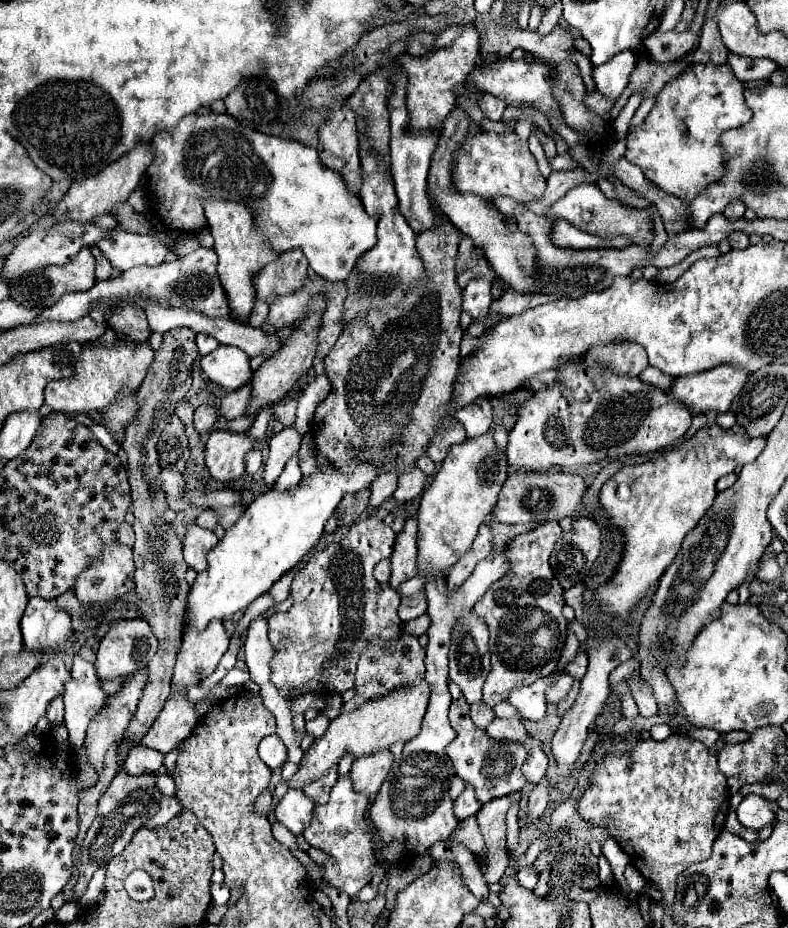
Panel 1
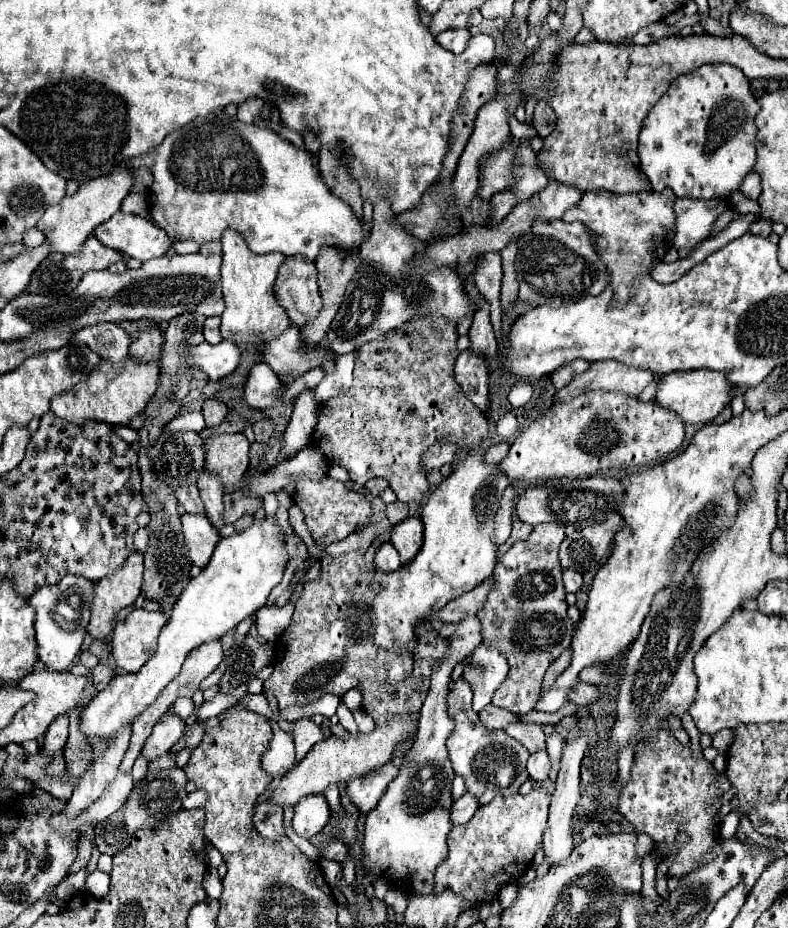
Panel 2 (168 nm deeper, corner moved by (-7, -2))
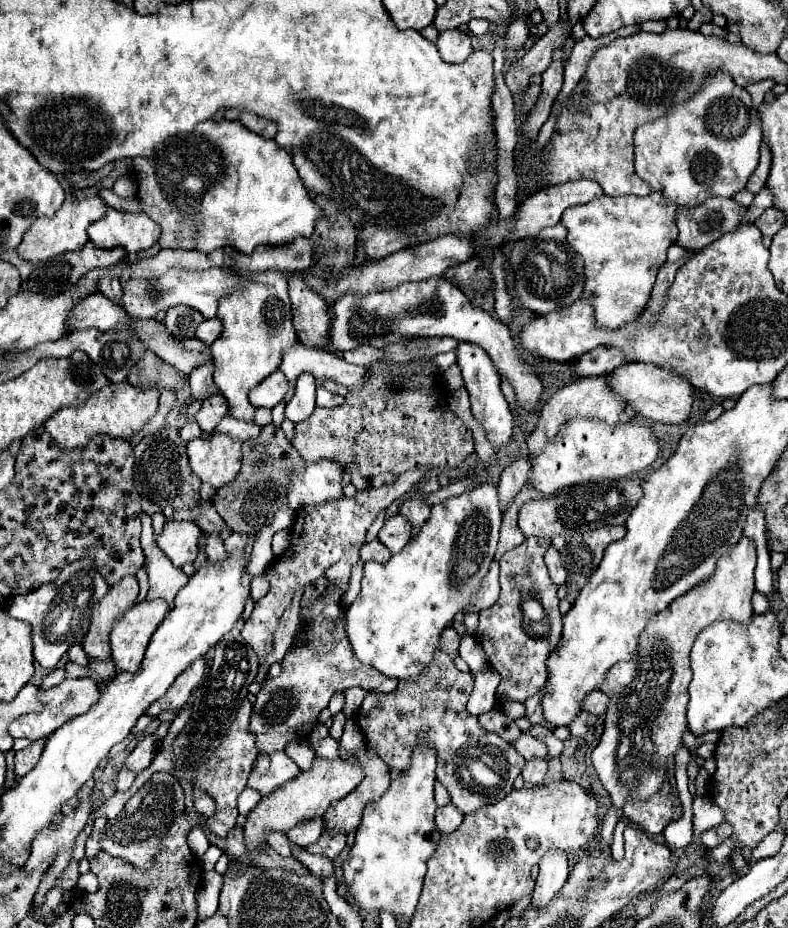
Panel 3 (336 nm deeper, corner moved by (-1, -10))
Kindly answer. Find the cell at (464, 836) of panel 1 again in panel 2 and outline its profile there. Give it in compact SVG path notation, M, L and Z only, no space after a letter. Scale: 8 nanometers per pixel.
M532 790L526 796L522 794L496 796L490 804L480 806L468 824L452 828L448 836L448 856L436 868L434 890L450 888L456 894L464 896L466 900L470 900L472 904L490 902L504 884L516 882L518 876L522 876L528 870L536 850L542 844L542 832L546 830L546 820L548 820L548 806L550 806L550 794L546 790Z

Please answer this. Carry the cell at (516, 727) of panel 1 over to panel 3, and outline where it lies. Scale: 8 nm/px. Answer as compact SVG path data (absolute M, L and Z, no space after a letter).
M526 732L518 738L518 742L514 744L514 748L516 748L526 760L546 758L546 754L548 754L548 748L544 746L544 742L540 742L538 738L532 738L532 736L526 734Z

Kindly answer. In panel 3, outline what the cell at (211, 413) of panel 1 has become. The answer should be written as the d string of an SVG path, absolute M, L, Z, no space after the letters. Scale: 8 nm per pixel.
M214 394L202 402L202 408L196 414L196 422L200 424L202 432L212 434L216 424L228 414L228 404L222 394Z

